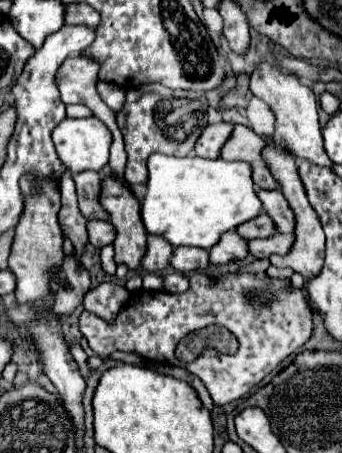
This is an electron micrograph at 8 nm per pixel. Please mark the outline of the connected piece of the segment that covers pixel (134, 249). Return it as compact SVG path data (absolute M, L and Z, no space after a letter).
M109 174L109 176L103 178L99 204L103 204L103 208L109 212L111 224L113 224L113 228L117 232L115 242L113 242L113 246L115 246L115 262L117 264L121 264L121 262L127 264L129 270L139 268L139 262L145 256L145 248L147 248L147 232L145 232L145 228L141 224L141 204L139 204L139 200L135 198L131 188L123 180L119 180L113 174Z

